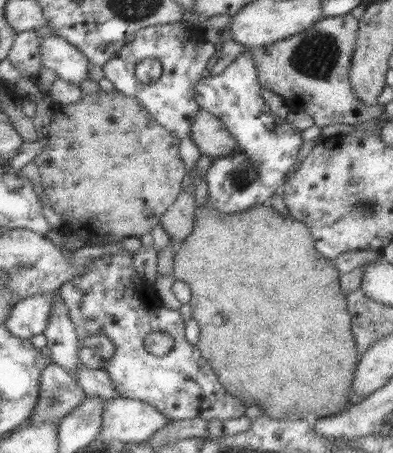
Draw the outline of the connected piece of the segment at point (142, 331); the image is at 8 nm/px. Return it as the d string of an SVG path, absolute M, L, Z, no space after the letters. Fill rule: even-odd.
M125 249L116 254L92 258L79 276L65 281L58 289L61 300L68 308L68 315L79 343L92 334L102 334L113 343L113 354L102 369L108 374L108 379L119 396L139 399L171 421L191 418L201 418L202 422L213 418L227 420L239 418L243 414L243 404L240 400L222 387L211 370L210 363L200 355L200 350L185 340L184 321L179 311L163 309L160 306L153 285L135 271L131 255ZM153 331L166 332L174 340L174 347L165 356L153 356L143 348L143 339Z

